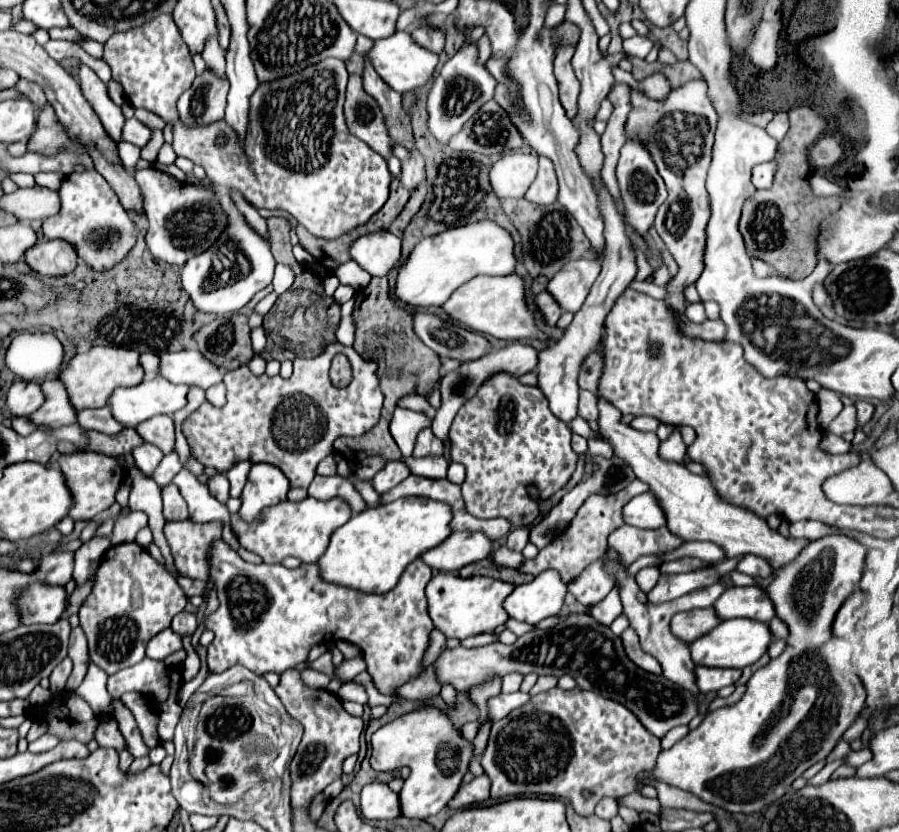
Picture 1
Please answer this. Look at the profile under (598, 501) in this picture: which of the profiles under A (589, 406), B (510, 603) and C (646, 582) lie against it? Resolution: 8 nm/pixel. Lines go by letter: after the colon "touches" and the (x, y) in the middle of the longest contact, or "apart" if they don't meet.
A: apart
B: touches (556, 572)
C: apart

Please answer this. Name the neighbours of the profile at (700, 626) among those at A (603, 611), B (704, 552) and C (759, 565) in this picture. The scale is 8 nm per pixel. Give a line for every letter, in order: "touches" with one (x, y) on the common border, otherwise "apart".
A: apart
B: apart
C: apart

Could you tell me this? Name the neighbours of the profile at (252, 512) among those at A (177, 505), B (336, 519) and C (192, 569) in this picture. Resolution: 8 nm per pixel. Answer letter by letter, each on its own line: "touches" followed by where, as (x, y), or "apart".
A: apart
B: touches (262, 514)
C: apart

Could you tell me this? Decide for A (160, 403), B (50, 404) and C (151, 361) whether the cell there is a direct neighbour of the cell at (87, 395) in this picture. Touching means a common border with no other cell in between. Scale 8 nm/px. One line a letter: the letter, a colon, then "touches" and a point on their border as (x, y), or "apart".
A: touches (123, 386)
B: touches (66, 394)
C: touches (141, 366)

